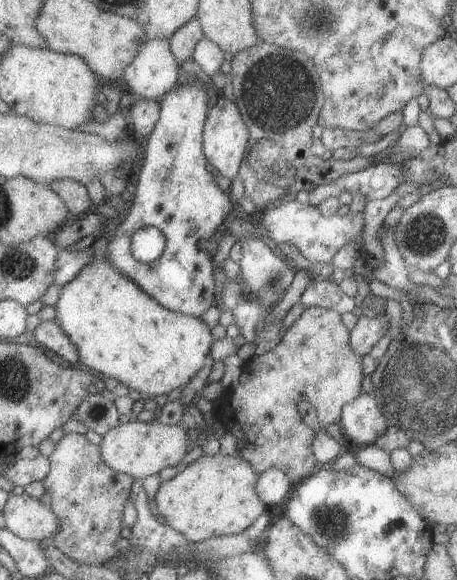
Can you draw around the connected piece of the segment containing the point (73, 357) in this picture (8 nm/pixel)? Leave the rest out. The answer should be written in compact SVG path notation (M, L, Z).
M55 319L41 321L40 325L34 329L33 335L40 345L54 351L56 355L66 359L72 365L79 365L80 355L76 345L68 339L68 335L64 335L62 327Z

